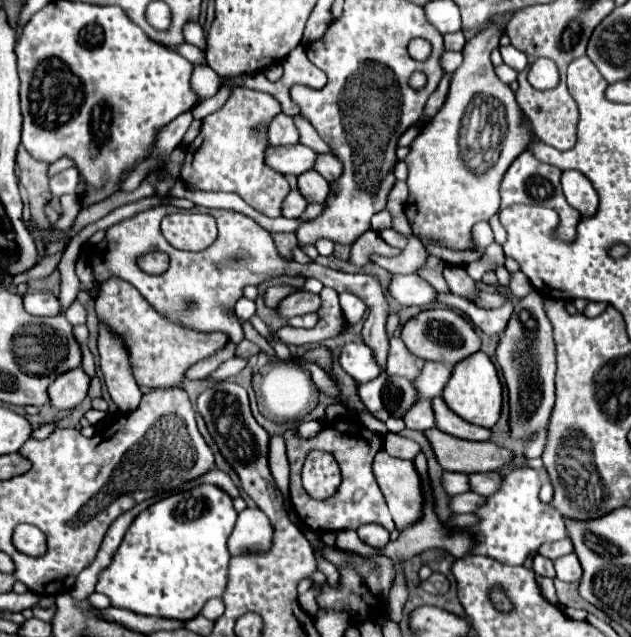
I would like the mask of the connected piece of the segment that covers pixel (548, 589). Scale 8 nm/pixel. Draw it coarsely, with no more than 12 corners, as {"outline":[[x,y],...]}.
{"outline":[[538,578],[542,596],[556,604],[556,592],[550,578]]}

